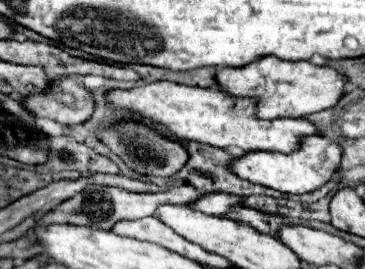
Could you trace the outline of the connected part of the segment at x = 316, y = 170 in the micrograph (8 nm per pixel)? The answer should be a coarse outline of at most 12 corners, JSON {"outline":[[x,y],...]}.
{"outline":[[308,136],[292,154],[248,152],[236,176],[284,194],[322,188],[340,144]]}

